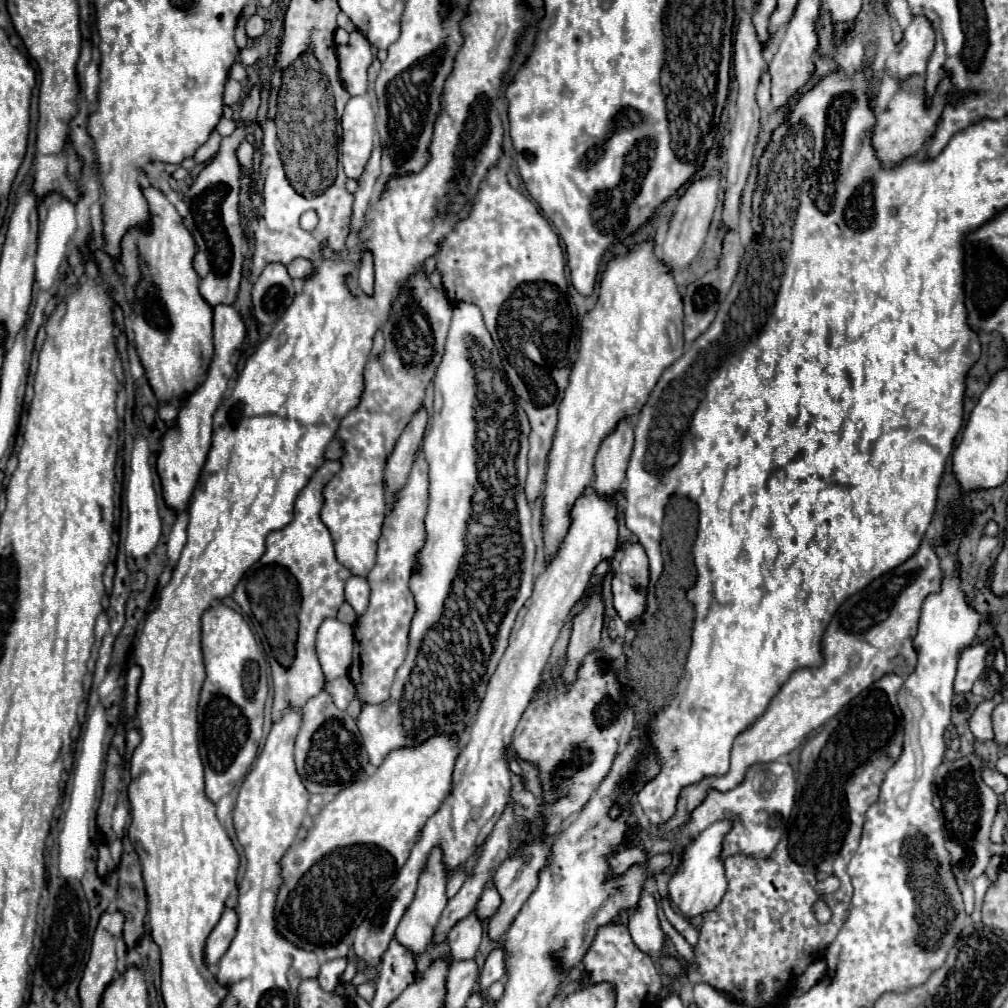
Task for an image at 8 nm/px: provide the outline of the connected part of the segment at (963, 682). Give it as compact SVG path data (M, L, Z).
M987 643L971 645L971 647L967 647L967 651L961 653L957 677L955 677L955 693L967 693L973 687L973 683L981 677L983 669L985 669L987 653L989 653Z

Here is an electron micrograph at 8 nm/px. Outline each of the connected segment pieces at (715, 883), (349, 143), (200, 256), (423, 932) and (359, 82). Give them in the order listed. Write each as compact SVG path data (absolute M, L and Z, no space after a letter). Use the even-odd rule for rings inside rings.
M717 821L709 825L705 831L699 833L699 837L685 847L683 851L683 865L677 869L677 873L669 881L669 897L671 901L681 909L683 917L697 919L703 913L715 909L719 901L723 899L723 893L727 891L727 881L723 873L723 863L719 859L719 849L723 835L731 829L729 821Z
M351 97L345 105L345 113L341 119L343 167L345 175L351 179L359 179L369 161L377 126L376 113L377 106L371 106L365 97Z
M197 251L195 259L193 259L193 269L197 271L199 277L205 277L209 273L209 259L207 259L207 255L203 251Z
M433 849L431 857L429 857L429 863L427 863L427 869L425 869L425 871L421 873L421 877L419 877L417 895L415 895L413 903L409 905L407 913L403 915L403 921L399 923L397 933L395 933L395 939L397 939L413 957L419 957L421 953L425 953L427 945L431 943L435 925L437 925L437 921L439 921L439 917L441 917L441 911L443 911L445 905L447 905L445 883L447 883L447 873L445 873L445 869L443 869L441 853L439 853L439 849Z
M353 31L347 45L337 47L339 77L350 95L358 95L367 89L367 70L373 61L371 43Z

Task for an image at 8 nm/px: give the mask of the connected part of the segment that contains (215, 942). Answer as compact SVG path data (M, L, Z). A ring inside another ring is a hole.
M225 909L219 923L215 925L215 929L211 931L211 935L205 941L203 959L205 959L207 967L213 967L219 963L219 959L223 957L223 953L231 945L231 939L235 935L235 925L237 925L235 909Z

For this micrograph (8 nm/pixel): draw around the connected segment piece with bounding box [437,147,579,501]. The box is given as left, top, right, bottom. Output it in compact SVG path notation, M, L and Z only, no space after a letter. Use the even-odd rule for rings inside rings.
M501 147L501 155L493 167L489 167L485 179L475 193L473 207L465 219L459 219L453 231L443 239L441 251L437 255L437 269L443 273L443 289L451 297L451 301L471 301L483 311L483 319L487 331L491 333L495 347L499 349L503 369L513 391L519 397L519 405L527 413L531 421L531 449L529 449L529 475L525 493L529 501L543 491L547 453L551 449L551 441L557 425L557 409L563 399L563 391L569 381L569 371L577 357L577 311L567 295L567 279L565 279L565 257L559 245L559 237L547 223L547 219L539 213L537 205L529 201L525 195L515 191L507 183L507 171L511 165L511 155L505 147Z

